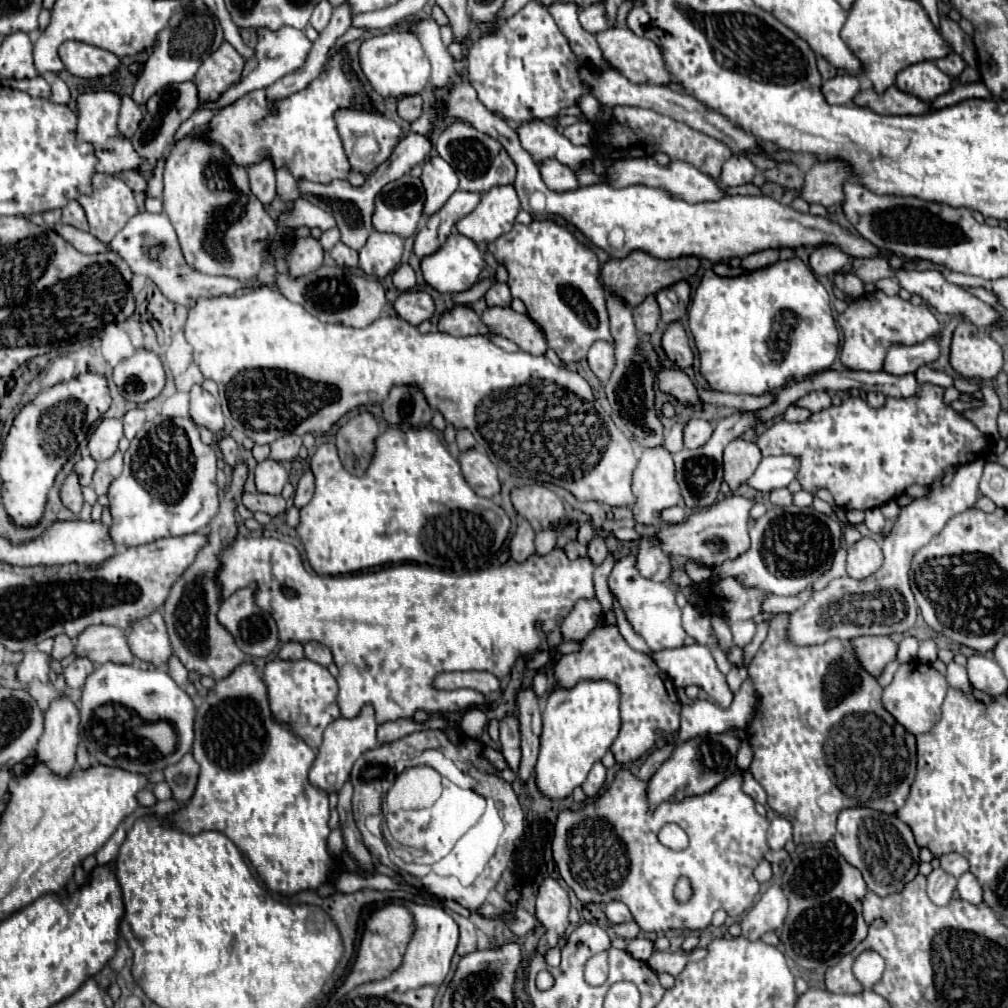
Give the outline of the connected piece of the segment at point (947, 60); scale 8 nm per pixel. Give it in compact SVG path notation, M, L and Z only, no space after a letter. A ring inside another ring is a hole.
M949 52L949 56L945 56L945 58L941 58L941 60L935 60L935 64L937 64L937 68L941 68L947 76L959 76L959 74L963 72L963 68L965 68L965 62L963 62L961 56L955 54L955 52Z

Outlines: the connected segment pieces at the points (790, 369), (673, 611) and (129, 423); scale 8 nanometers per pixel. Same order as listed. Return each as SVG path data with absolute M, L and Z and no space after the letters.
M799 258L779 260L741 276L717 276L711 268L705 270L689 308L689 330L699 350L701 374L717 392L755 396L777 392L789 378L803 380L829 370L839 354L839 332L831 316L829 294Z
M623 556L615 562L611 574L609 574L609 590L621 604L625 618L633 626L633 630L647 642L651 652L667 650L667 648L681 648L687 632L681 626L681 608L675 602L675 594L669 586L663 582L653 582L649 578L643 578L637 570L635 556Z
M135 408L135 410L129 410L125 416L123 416L123 428L125 428L125 438L133 440L133 436L143 428L145 424L145 412L141 408Z

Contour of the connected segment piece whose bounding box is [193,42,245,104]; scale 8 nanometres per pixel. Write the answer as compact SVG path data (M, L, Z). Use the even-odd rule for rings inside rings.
M223 42L197 70L193 82L197 86L199 102L213 102L241 80L245 58L229 44Z

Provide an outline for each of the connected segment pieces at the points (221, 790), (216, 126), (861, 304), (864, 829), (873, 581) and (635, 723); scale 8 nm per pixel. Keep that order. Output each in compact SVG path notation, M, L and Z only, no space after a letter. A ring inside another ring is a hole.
M243 662L227 678L219 680L205 696L195 716L195 760L201 766L195 796L169 822L187 834L217 830L245 852L261 880L275 892L293 896L303 890L317 890L333 872L333 856L327 852L329 800L327 792L309 784L307 772L315 752L291 730L271 716L267 688L255 664Z
M343 50L337 52L337 56L327 64L329 70L323 70L323 74L317 80L313 80L305 90L301 90L285 100L279 100L275 104L277 106L275 114L271 114L271 110L269 110L265 90L255 90L255 92L249 92L247 96L239 98L237 102L225 106L209 124L197 128L197 132L205 134L205 138L209 138L213 142L219 142L233 156L235 164L241 164L241 166L259 162L265 156L273 156L275 168L289 166L289 170L295 178L307 178L311 182L323 182L323 184L327 184L335 178L347 178L347 174L351 172L351 166L343 152L343 144L341 144L341 138L335 128L333 112L337 108L353 108L353 98L357 98L357 100L369 100L369 98L365 96L363 86L355 80L353 72L351 72L351 76L343 74L341 58L343 58Z
M881 290L865 294L861 300L853 300L843 314L837 318L839 328L843 330L845 342L841 348L841 362L849 370L865 370L865 372L879 372L883 368L883 360L887 350L893 344L921 344L929 338L939 336L941 326L927 304L913 306L911 302L899 296L887 296Z
M845 808L837 818L835 846L841 856L861 870L871 892L887 896L903 890L903 886L917 876L919 846L913 832L897 816L889 816L871 808Z
M978 459L958 467L949 486L941 486L939 480L935 480L931 486L933 490L927 496L905 506L893 524L893 530L883 540L883 566L865 580L845 576L833 580L825 590L815 592L801 608L791 614L789 638L797 646L811 646L823 644L829 638L851 640L869 634L889 636L895 632L907 632L917 620L917 602L909 586L909 568L915 552L923 548L937 532L941 532L949 518L979 504L987 512L997 508L989 498L977 498L984 465L985 460Z
M597 626L583 648L575 654L565 654L555 666L555 680L559 686L571 688L581 680L609 680L615 682L621 690L621 730L615 738L611 752L619 764L637 760L643 752L651 750L657 740L669 738L679 730L681 702L675 696L671 680L653 664L651 656L633 650L617 626ZM669 686L669 688L667 688Z

